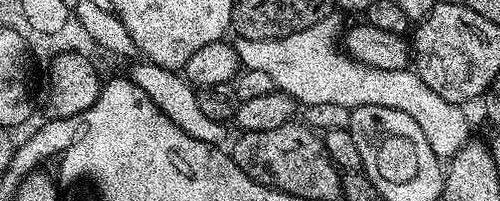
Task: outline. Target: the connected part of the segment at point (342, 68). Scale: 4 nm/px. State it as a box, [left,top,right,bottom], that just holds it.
[233,16,469,160]

